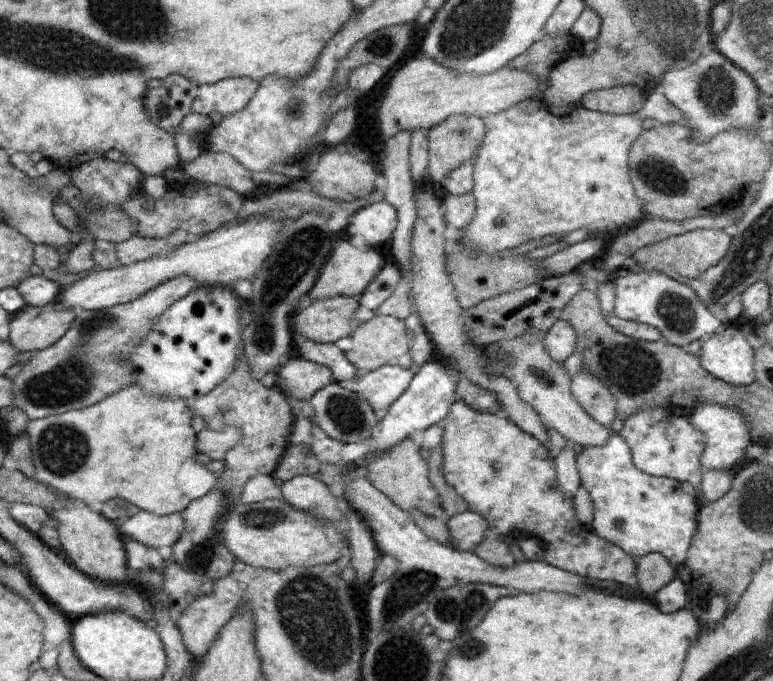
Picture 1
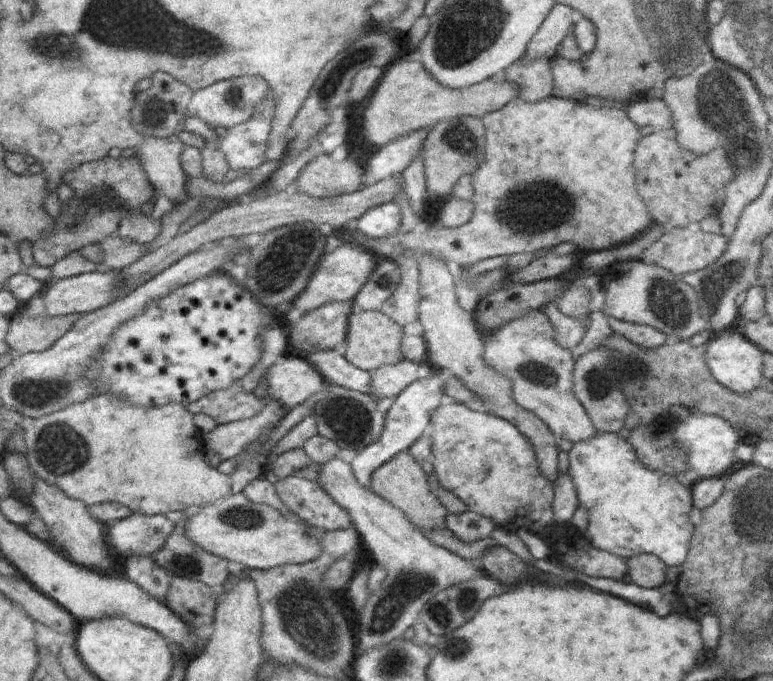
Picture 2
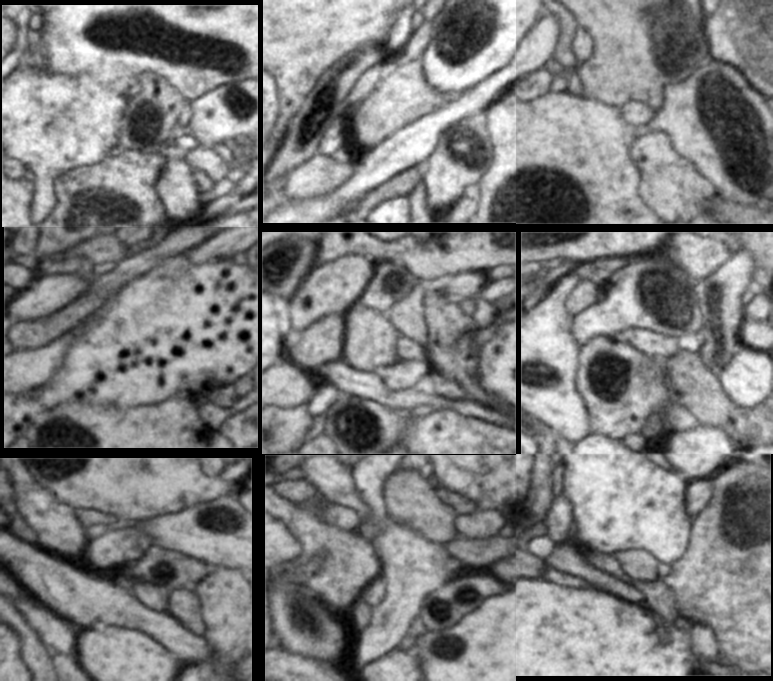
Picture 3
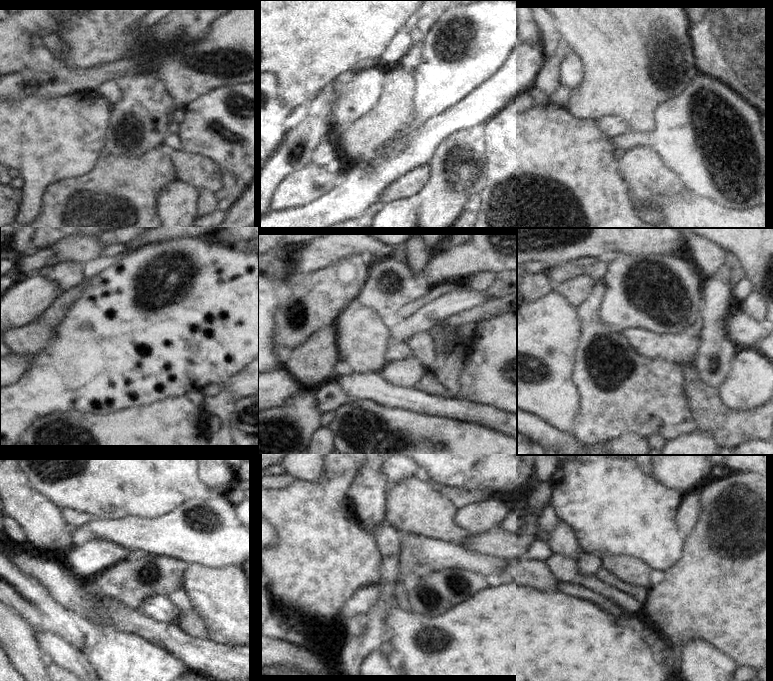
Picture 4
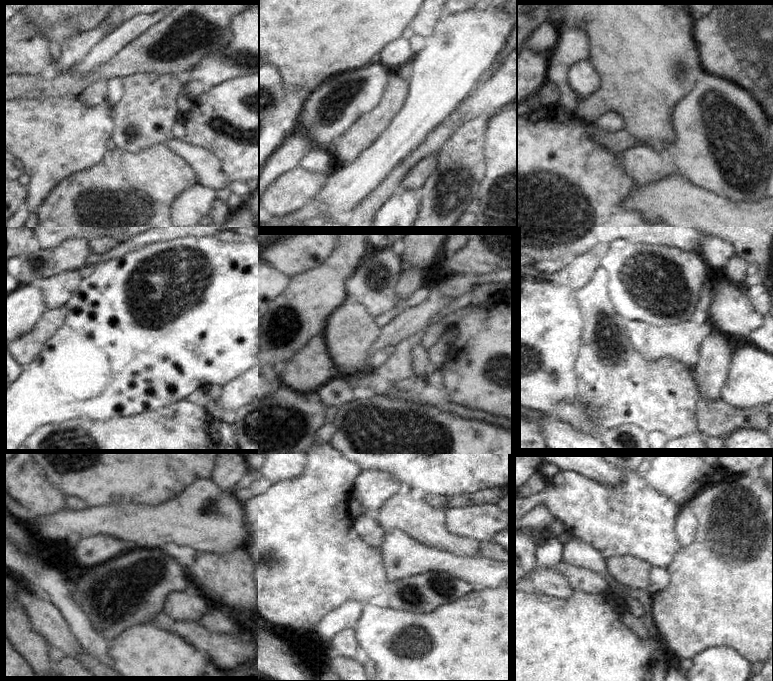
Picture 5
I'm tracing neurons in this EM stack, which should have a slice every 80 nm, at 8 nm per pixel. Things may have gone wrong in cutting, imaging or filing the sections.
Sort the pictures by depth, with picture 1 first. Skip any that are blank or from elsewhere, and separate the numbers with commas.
1, 2, 3, 4, 5

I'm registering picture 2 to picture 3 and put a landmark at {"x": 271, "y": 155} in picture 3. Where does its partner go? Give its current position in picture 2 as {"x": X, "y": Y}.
{"x": 266, "y": 160}

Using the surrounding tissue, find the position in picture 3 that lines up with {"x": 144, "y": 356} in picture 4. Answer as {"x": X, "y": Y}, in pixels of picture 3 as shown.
{"x": 147, "y": 359}

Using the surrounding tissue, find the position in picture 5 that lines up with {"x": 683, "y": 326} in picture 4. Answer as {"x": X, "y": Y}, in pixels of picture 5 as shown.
{"x": 686, "y": 318}

